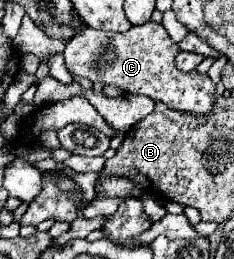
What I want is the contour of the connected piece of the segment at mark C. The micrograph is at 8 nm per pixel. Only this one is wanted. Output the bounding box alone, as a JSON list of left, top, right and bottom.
[63,20,215,116]

